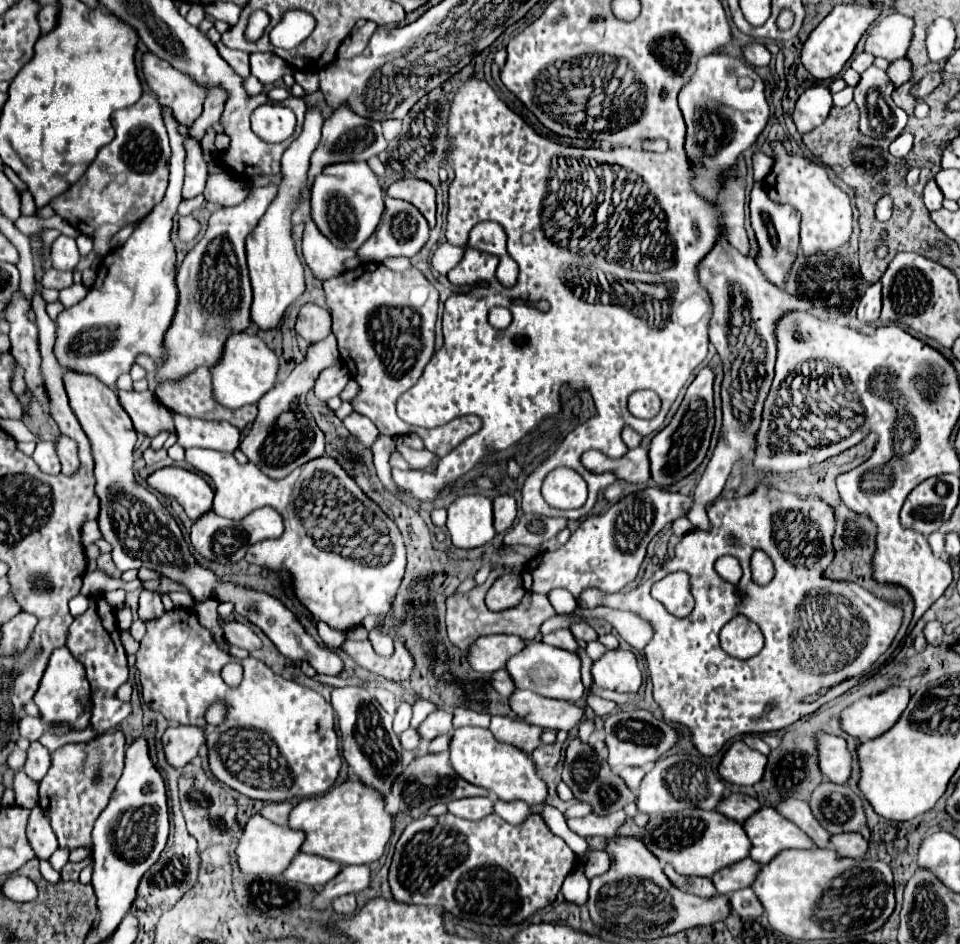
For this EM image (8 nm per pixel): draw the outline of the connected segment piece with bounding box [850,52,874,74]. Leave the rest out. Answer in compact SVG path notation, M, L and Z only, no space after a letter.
M862 52L862 54L858 54L854 60L852 60L852 68L858 72L858 74L862 74L868 66L872 66L872 62L874 62L874 58L872 56L868 56L866 52Z

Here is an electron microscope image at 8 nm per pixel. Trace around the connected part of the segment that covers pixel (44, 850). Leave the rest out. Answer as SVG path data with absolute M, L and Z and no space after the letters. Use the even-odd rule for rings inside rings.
M36 806L31 810L26 834L28 834L28 842L30 842L32 850L36 852L38 860L48 860L52 856L52 852L58 848L56 836L50 828L47 812L40 806Z

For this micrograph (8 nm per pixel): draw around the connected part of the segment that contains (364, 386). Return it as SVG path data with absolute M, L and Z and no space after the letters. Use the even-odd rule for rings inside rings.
M370 262L344 272L324 282L326 304L332 314L332 332L338 338L340 354L350 364L354 380L360 384L360 394L352 400L356 412L368 416L386 436L402 436L416 432L422 436L426 450L438 458L454 450L464 438L482 428L478 416L462 416L440 428L416 428L406 424L396 414L398 398L410 390L428 360L434 354L434 326L438 318L438 290L426 284L426 278L416 268L392 272L382 264Z

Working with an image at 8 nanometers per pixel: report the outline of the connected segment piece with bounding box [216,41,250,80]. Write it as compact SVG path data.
M221 41L216 44L216 47L220 56L234 68L234 72L240 78L246 80L250 76L249 54L240 50L232 50L224 46Z

